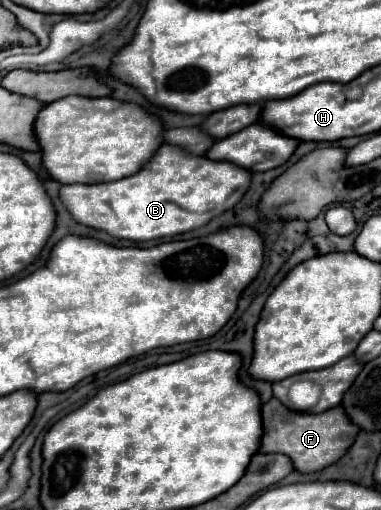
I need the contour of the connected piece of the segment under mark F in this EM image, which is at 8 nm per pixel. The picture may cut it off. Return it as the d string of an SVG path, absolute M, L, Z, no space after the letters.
M271 398L269 402L263 404L261 416L263 416L263 428L265 428L261 452L289 454L289 458L293 460L293 466L299 472L315 472L337 462L339 458L347 454L357 434L361 432L361 428L357 428L357 424L351 422L343 406L335 406L321 414L311 414L311 412L295 412L283 406L277 398Z

